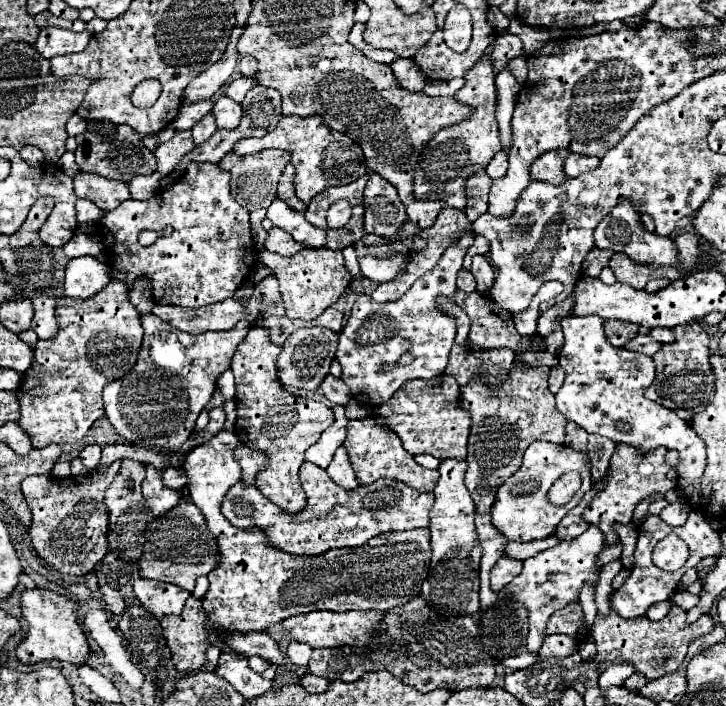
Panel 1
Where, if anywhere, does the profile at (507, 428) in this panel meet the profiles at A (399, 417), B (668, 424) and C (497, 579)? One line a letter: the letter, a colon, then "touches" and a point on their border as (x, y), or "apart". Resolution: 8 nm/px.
A: touches (470, 421)
B: touches (557, 408)
C: touches (489, 574)

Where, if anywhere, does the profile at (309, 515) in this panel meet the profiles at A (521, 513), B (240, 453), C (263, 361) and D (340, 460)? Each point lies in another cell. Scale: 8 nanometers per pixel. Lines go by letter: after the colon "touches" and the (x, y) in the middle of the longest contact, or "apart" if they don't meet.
A: apart
B: touches (246, 485)
C: touches (278, 505)
D: touches (338, 483)

